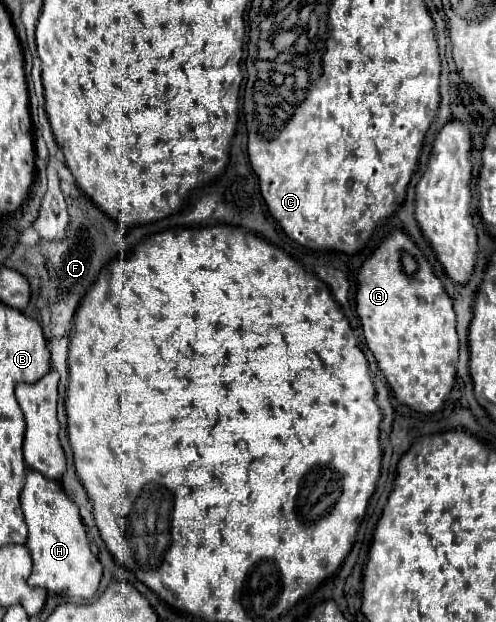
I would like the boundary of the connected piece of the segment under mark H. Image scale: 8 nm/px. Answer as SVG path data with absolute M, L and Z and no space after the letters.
M36 470L26 472L26 484L20 502L28 524L26 546L32 556L32 572L28 576L28 584L72 598L92 598L102 578L102 564L90 550L78 506L64 494L56 480L44 478Z

